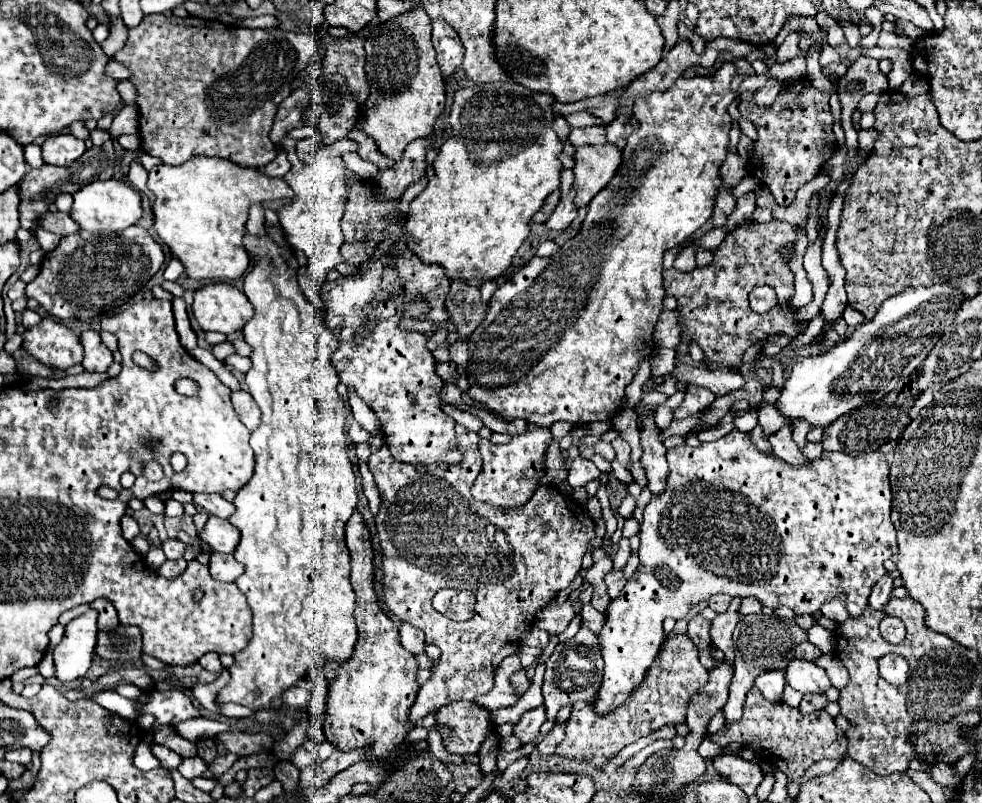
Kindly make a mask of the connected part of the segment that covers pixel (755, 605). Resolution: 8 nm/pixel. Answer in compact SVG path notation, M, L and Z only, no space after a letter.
M744 598L741 602L740 611L743 614L760 614L763 605L755 598Z

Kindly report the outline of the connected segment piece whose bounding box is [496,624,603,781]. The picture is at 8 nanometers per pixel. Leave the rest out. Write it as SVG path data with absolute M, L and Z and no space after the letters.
M581 624L577 636L573 636L573 640L569 642L559 642L553 650L553 654L547 658L545 662L547 670L545 670L545 680L543 680L543 698L545 698L545 710L547 710L547 720L540 728L539 736L533 742L521 746L517 750L505 752L498 751L497 754L497 773L496 778L501 779L503 772L513 762L523 756L529 755L541 740L545 737L547 732L554 726L555 716L557 712L565 706L565 704L573 704L577 700L587 700L593 702L597 698L597 690L601 686L603 680L603 658L599 654L599 646L597 646L597 636Z

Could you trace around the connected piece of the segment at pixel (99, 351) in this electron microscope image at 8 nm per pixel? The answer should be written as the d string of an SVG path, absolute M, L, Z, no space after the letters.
M85 330L81 333L81 342L85 348L83 368L87 372L107 372L107 368L113 364L113 354L103 346L99 332Z

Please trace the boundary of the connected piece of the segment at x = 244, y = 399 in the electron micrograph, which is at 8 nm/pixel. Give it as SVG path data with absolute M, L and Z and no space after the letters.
M235 390L235 392L231 392L231 402L233 402L233 408L235 408L235 412L239 414L241 422L243 422L249 430L255 430L257 424L259 424L261 412L259 412L255 400L251 398L251 394L245 392L245 390Z

